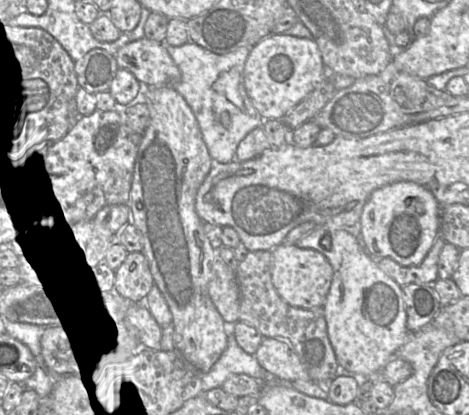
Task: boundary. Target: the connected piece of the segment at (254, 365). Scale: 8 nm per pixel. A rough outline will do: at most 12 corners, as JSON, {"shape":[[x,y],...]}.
{"shape":[[225,324],[226,349],[201,375],[201,394],[244,374],[262,384],[271,378],[245,353]]}

